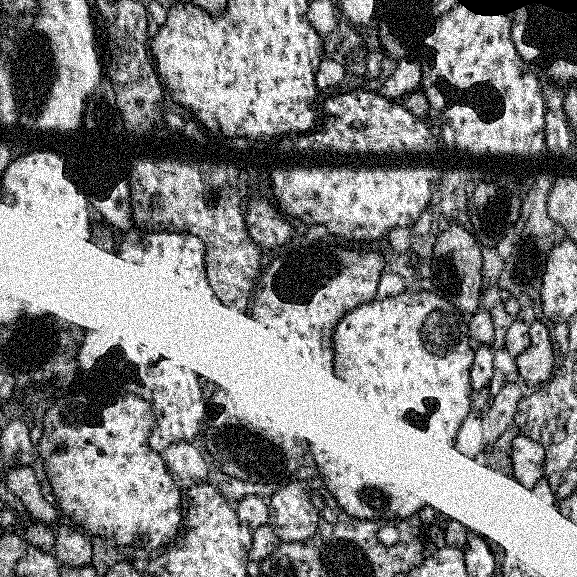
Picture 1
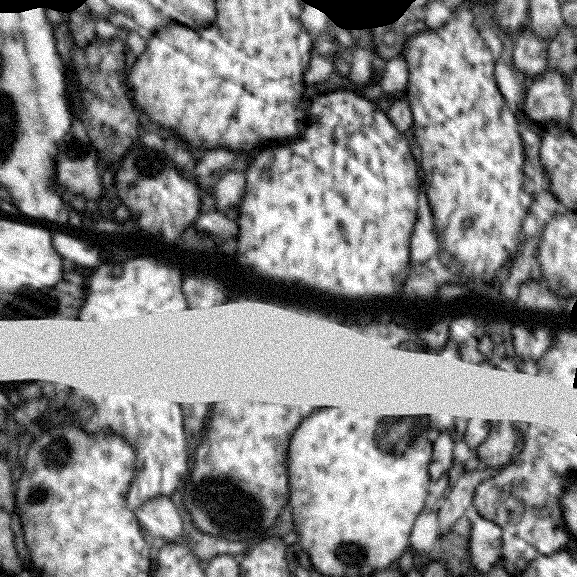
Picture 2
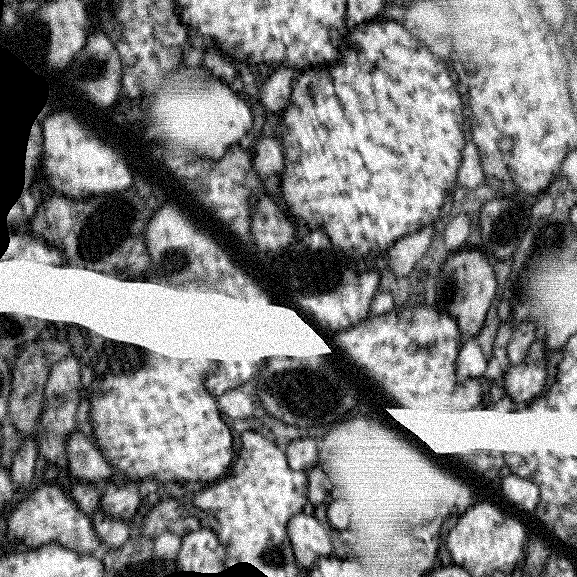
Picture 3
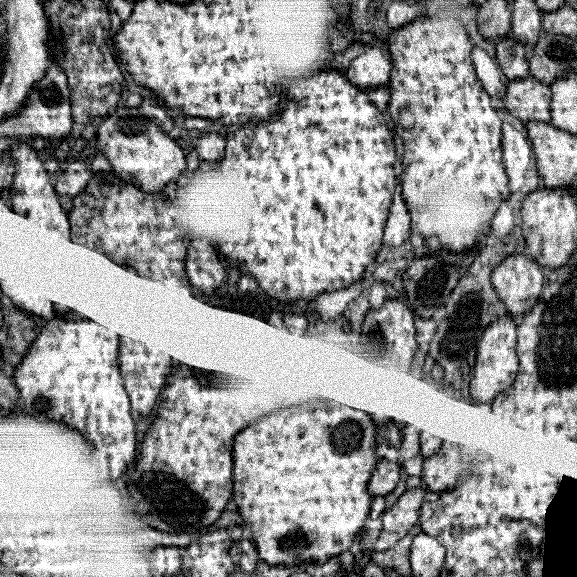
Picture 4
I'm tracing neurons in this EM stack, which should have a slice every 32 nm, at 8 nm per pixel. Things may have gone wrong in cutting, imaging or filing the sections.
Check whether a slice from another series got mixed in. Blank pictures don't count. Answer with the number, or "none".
none

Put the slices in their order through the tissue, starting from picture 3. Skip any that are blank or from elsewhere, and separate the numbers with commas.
3, 4, 1, 2

